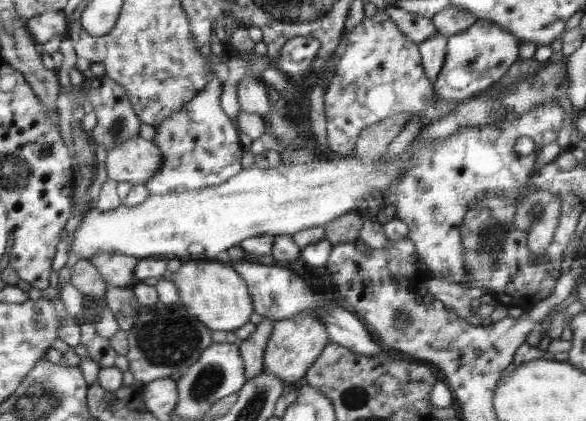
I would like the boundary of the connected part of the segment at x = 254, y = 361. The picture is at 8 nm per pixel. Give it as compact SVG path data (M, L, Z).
M264 318L257 325L257 331L252 333L248 339L239 343L239 353L246 365L245 375L246 382L251 381L254 377L260 376L264 372L266 363L264 362L265 352L268 342L274 329L274 321Z

